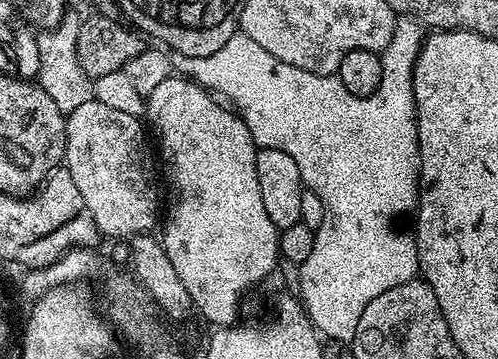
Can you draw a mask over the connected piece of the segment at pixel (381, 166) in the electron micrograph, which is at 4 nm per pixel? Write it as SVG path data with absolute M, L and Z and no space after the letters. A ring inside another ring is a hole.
M395 17L392 40L388 44L388 48L382 51L380 55L382 60L380 88L375 94L368 95L367 98L352 96L348 92L348 88L344 88L344 84L336 76L304 72L304 68L292 68L292 64L284 64L280 60L276 60L276 56L272 56L272 52L264 52L264 48L260 48L260 44L256 44L256 40L252 40L247 34L241 32L235 32L228 40L228 44L224 44L224 48L212 52L212 56L170 54L173 69L181 77L197 82L205 90L216 89L229 95L235 105L238 117L248 128L255 147L276 148L280 152L288 152L288 156L292 156L292 160L296 160L296 168L300 168L303 187L316 192L316 196L320 196L320 200L324 204L324 224L319 230L314 231L314 243L308 260L304 260L298 266L300 286L296 290L300 295L302 307L310 317L311 324L323 339L353 343L356 324L360 324L360 316L364 316L364 308L368 308L368 304L372 304L372 300L376 300L376 296L388 292L388 288L396 288L396 284L411 282L419 273L418 249L412 229L412 219L415 217L418 208L418 169L422 163L420 148L418 147L418 117L414 115L414 69L418 59L418 49L427 37L427 31L422 23L417 22L415 18Z

